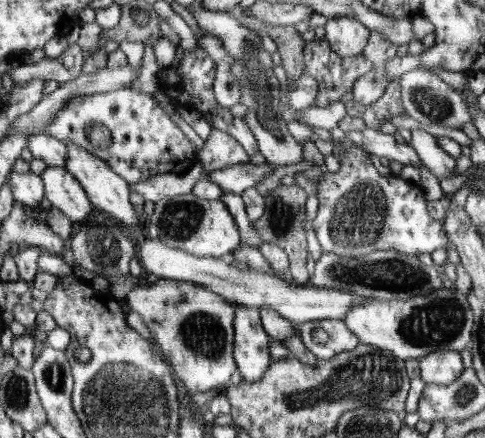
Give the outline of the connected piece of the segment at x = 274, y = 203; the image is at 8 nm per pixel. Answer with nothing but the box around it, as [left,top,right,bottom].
[253,182,310,285]

